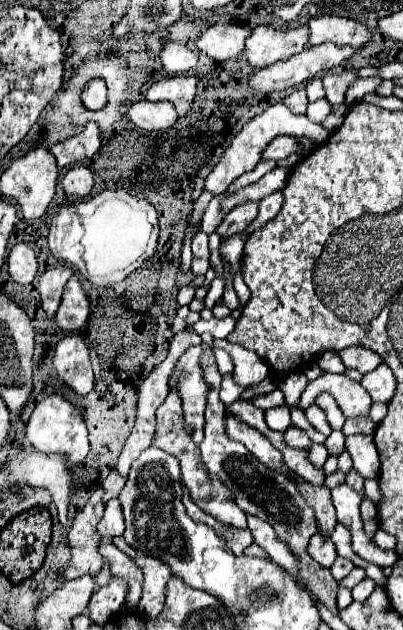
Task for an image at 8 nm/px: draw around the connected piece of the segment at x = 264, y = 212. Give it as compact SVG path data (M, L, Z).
M274 192L274 194L270 194L270 196L266 196L266 198L260 202L260 206L258 206L258 216L256 216L256 220L254 220L254 222L248 226L248 230L244 232L246 238L248 238L252 232L260 230L266 222L270 222L270 220L280 212L282 202L284 202L282 192Z

